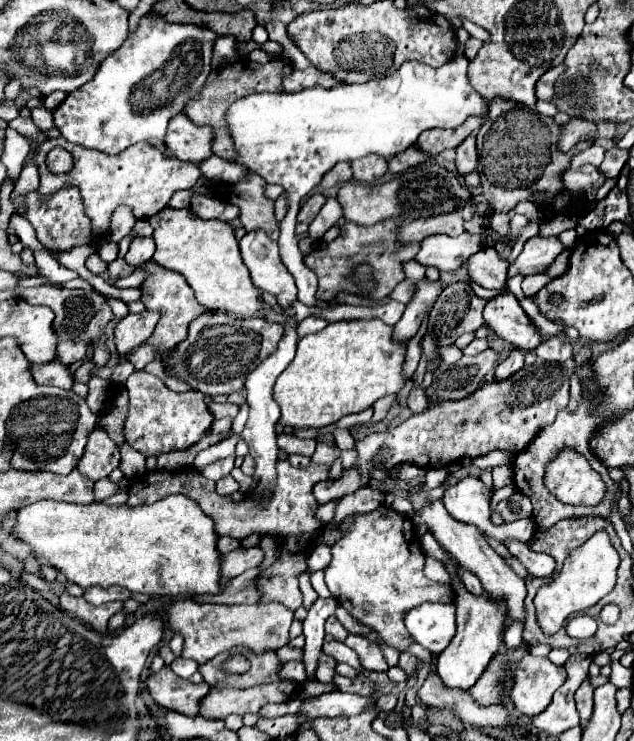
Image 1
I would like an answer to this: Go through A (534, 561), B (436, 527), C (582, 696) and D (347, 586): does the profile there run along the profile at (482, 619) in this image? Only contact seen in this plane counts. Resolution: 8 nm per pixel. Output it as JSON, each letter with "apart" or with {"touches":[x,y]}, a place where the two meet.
{"A":"apart","B":{"touches":[444,548]},"C":"apart","D":{"touches":[454,593]}}

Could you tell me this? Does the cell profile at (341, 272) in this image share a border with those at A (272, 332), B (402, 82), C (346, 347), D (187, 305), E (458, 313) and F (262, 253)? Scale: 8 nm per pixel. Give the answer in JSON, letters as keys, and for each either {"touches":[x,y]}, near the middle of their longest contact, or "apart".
{"A":"apart","B":{"touches":[315,275]},"C":"apart","D":"apart","E":"apart","F":"apart"}

